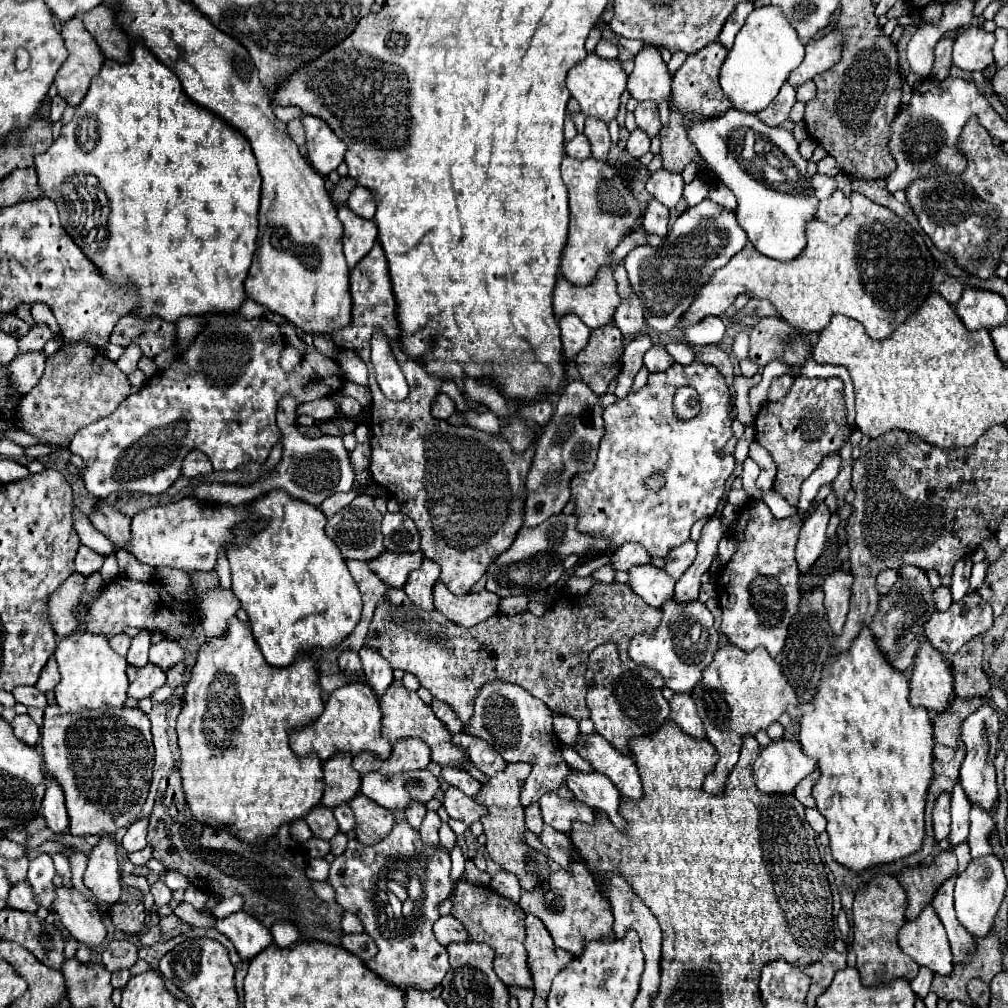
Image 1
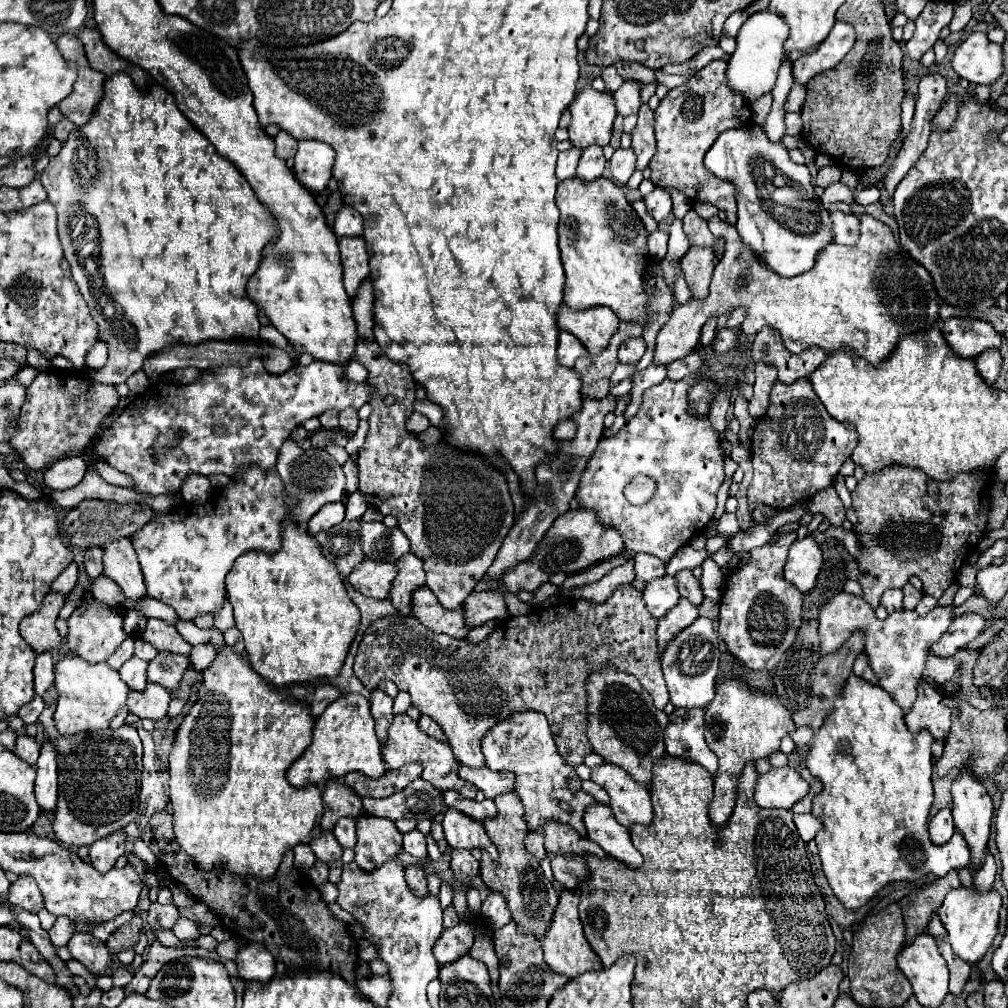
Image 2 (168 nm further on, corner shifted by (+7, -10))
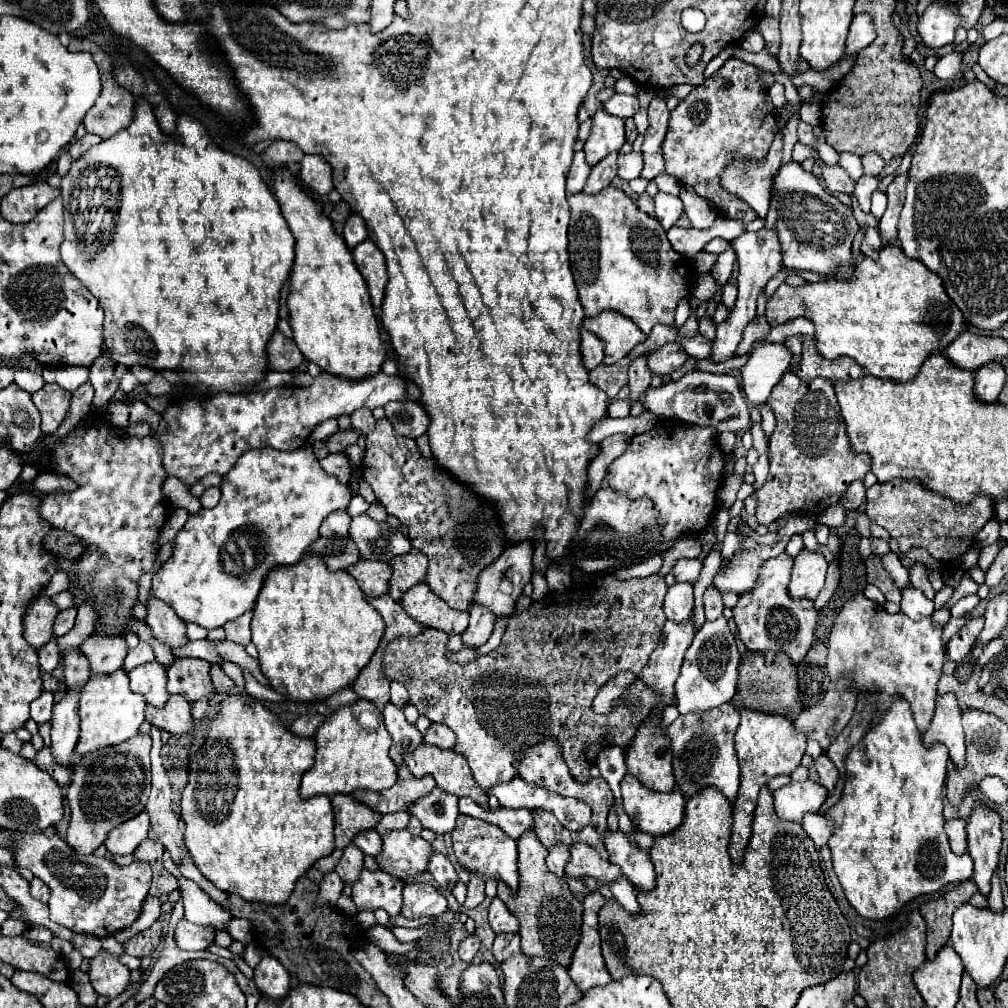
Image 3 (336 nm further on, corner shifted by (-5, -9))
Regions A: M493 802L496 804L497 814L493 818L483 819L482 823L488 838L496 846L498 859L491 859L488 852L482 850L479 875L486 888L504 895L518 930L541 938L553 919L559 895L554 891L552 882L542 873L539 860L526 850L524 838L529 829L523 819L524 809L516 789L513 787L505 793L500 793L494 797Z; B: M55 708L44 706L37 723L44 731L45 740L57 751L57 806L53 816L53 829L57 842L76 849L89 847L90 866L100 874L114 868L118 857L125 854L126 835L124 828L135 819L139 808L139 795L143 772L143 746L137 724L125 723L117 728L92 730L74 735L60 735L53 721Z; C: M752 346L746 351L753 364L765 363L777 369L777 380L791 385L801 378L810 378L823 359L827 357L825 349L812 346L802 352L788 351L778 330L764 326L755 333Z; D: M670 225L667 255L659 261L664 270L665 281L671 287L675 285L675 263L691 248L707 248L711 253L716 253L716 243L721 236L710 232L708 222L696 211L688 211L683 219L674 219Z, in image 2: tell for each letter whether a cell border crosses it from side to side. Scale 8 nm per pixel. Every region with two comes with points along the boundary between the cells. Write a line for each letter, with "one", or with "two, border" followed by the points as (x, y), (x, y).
A: one
B: two, border (122, 830), (120, 829), (98, 838), (90, 847)
C: one
D: two, border (683, 219), (682, 229), (689, 248)

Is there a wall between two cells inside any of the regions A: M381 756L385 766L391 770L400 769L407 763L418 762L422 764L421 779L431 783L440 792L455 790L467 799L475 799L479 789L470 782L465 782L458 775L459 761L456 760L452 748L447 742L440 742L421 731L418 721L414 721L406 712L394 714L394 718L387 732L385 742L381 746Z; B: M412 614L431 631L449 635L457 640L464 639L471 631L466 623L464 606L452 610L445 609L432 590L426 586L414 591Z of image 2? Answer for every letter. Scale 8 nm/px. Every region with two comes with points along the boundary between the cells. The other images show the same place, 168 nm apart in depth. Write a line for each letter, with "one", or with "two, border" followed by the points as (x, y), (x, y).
A: one
B: one

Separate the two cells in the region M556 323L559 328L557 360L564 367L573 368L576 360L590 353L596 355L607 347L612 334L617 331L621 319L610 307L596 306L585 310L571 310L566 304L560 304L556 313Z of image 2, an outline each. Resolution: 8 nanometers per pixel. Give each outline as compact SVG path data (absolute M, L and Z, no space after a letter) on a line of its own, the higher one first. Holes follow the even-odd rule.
M560 304L555 318L559 330L575 335L592 355L607 347L621 323L615 311L606 306L571 310L566 304Z
M559 330L557 360L564 367L573 368L576 360L587 353L585 345L572 333Z

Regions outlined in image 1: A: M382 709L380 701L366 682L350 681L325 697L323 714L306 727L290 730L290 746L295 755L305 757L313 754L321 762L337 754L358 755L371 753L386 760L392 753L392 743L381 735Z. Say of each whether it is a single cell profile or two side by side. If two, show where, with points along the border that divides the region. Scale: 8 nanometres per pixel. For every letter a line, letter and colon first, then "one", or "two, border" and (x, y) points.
A: one

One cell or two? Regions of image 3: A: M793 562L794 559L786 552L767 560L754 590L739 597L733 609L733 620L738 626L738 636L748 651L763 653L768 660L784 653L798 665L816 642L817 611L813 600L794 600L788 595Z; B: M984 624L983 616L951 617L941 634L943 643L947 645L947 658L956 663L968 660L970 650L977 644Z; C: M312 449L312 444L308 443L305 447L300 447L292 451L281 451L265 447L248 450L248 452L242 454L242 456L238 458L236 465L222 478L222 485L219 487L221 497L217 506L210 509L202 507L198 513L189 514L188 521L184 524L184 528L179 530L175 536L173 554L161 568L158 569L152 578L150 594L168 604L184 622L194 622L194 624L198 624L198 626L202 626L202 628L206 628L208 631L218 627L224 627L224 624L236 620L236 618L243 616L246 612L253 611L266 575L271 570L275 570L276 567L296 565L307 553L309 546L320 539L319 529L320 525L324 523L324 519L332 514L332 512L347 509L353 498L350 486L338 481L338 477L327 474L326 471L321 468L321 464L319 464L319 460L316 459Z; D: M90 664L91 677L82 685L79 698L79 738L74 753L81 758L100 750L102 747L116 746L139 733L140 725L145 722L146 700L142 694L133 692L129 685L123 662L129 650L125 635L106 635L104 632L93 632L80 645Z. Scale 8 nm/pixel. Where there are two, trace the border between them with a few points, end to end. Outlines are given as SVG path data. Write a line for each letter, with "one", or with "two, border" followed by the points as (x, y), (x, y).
A: one
B: two, border (969, 617), (958, 631), (946, 644)
C: one
D: two, border (122, 668), (120, 667), (106, 675), (91, 676)

